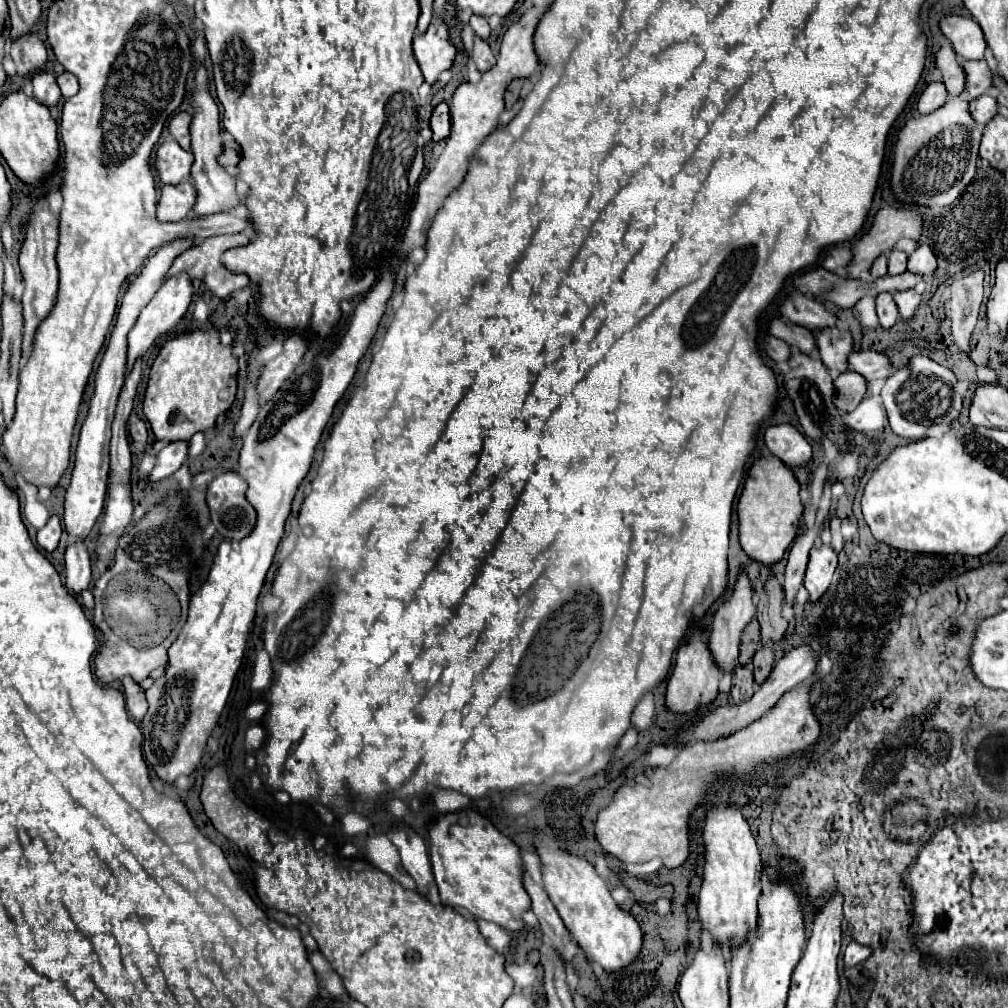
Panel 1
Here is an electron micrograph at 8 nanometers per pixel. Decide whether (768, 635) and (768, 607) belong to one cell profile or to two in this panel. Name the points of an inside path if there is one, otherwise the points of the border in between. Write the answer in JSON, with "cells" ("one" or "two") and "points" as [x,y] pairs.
{"cells":"one","points":[[766,620]]}

